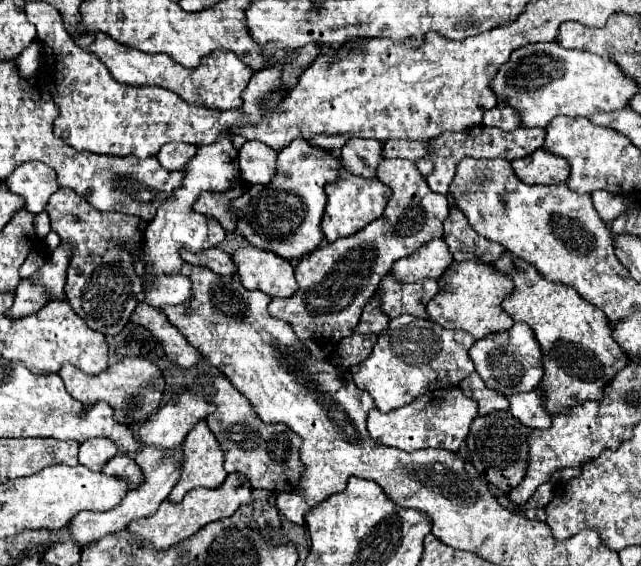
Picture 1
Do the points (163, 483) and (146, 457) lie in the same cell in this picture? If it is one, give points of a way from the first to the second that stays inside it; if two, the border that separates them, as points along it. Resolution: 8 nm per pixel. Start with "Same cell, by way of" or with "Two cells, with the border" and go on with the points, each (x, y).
Same cell, by way of (147, 473)

